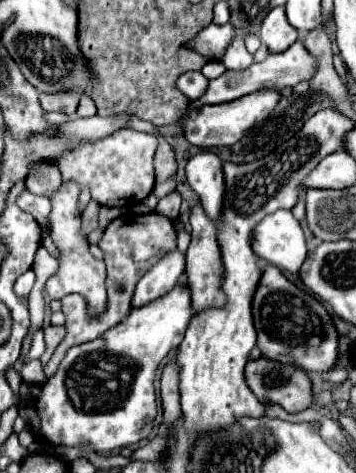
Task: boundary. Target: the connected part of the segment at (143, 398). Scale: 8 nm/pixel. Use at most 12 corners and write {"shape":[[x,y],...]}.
{"shape":[[175,285],[69,349],[33,403],[41,437],[143,441],[155,369],[193,317]]}

